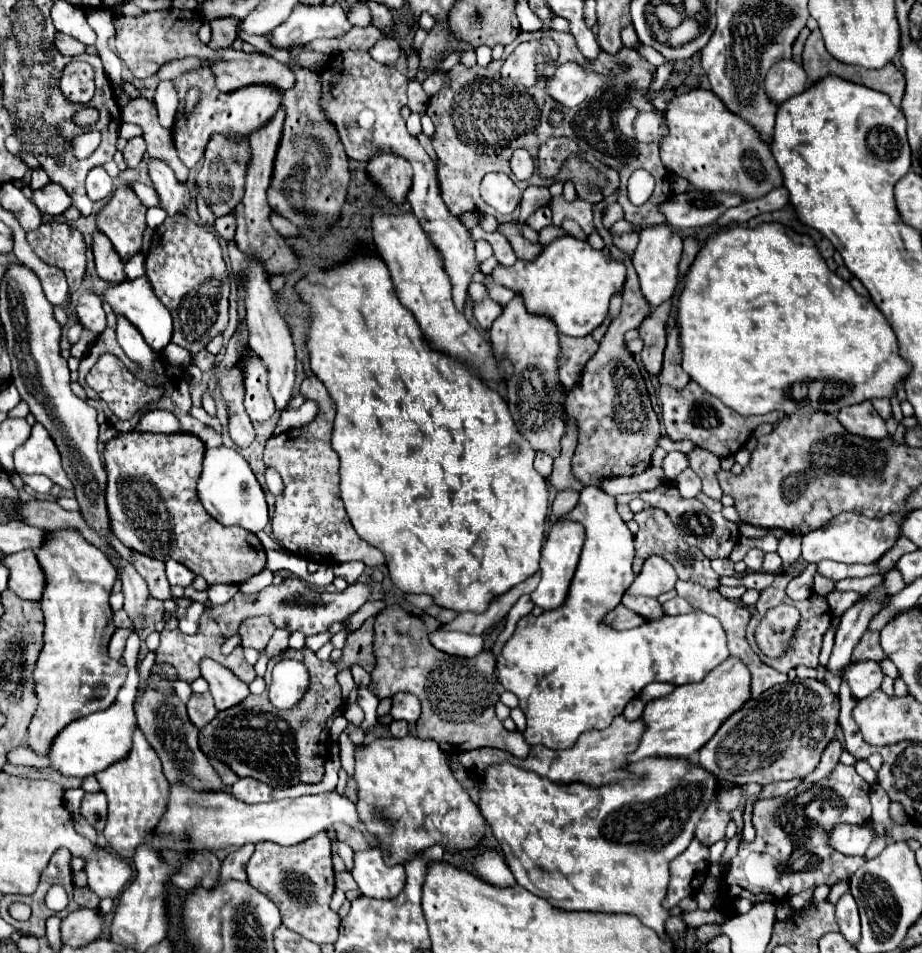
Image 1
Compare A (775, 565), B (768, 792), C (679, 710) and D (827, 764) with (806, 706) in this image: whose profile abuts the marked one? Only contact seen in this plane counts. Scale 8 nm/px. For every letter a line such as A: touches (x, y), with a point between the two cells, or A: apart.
A: apart
B: touches (783, 779)
C: touches (719, 726)
D: touches (821, 758)

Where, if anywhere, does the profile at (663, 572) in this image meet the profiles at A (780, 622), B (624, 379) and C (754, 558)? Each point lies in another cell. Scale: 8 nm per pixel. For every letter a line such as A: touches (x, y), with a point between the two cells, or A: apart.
A: apart
B: apart
C: apart

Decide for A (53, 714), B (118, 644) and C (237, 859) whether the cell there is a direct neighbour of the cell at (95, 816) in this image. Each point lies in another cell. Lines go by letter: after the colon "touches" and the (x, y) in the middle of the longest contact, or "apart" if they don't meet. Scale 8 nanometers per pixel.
A: apart
B: apart
C: apart

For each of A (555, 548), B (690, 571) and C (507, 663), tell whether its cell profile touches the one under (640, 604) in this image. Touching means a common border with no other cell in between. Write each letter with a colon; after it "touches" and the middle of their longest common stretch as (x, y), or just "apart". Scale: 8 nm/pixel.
A: apart
B: apart
C: touches (656, 619)

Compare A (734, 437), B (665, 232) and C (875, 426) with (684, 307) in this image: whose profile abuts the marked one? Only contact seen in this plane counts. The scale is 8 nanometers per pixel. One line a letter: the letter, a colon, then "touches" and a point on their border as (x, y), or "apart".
A: touches (729, 406)
B: touches (678, 289)
C: touches (853, 404)

